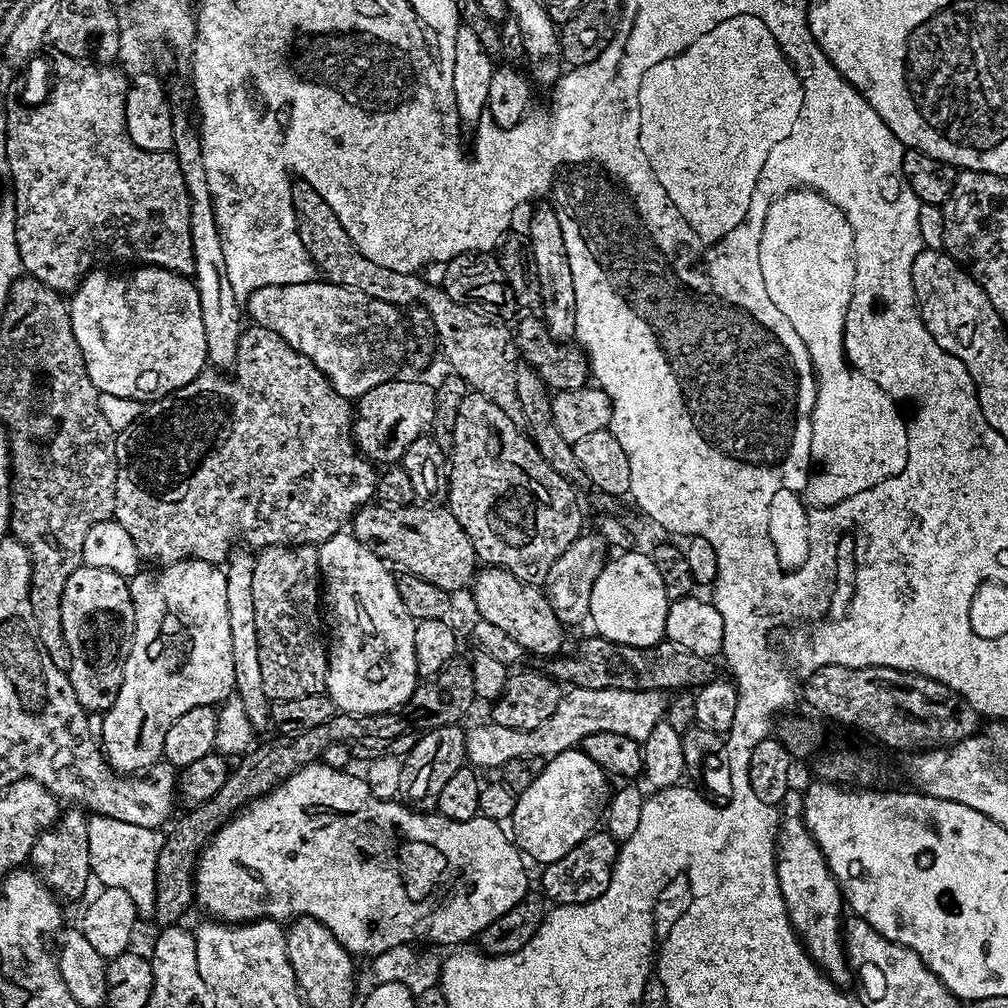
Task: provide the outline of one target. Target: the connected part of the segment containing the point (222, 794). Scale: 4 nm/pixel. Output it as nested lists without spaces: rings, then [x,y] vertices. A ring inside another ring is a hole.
[[[457,658],[450,661],[436,676],[427,677],[417,683],[412,691],[412,697],[407,704],[394,712],[379,712],[369,716],[355,716],[349,712],[337,711],[335,716],[326,718],[319,726],[306,730],[306,734],[297,736],[277,735],[276,740],[269,744],[253,747],[245,752],[241,764],[231,769],[225,784],[212,798],[202,802],[196,808],[189,808],[180,821],[167,829],[164,845],[157,860],[156,880],[156,912],[155,922],[160,928],[170,928],[181,923],[180,920],[188,912],[188,907],[194,904],[194,881],[196,878],[196,864],[200,854],[208,845],[212,835],[223,824],[233,819],[232,815],[241,808],[247,809],[253,802],[269,795],[278,784],[283,784],[289,776],[293,776],[300,768],[307,764],[315,764],[321,759],[323,751],[331,743],[355,741],[373,742],[372,740],[387,740],[392,742],[397,737],[403,737],[408,727],[427,730],[437,728],[443,724],[456,724],[471,710],[472,704],[477,703],[474,690],[474,674],[471,663],[462,662]]]

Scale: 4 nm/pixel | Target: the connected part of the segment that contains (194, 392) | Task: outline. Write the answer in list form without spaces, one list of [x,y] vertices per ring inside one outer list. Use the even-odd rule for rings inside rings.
[[[252,324],[245,327],[240,335],[240,341],[237,346],[237,356],[234,365],[234,372],[236,377],[232,380],[232,429],[227,432],[224,428],[216,428],[216,420],[220,424],[224,424],[228,420],[228,380],[223,376],[225,374],[220,370],[205,370],[196,376],[190,382],[186,382],[186,386],[182,386],[178,390],[171,392],[169,396],[161,396],[158,400],[153,400],[141,411],[140,416],[134,422],[130,422],[130,426],[119,429],[116,438],[116,511],[114,519],[117,520],[122,526],[126,526],[126,534],[130,534],[130,538],[134,538],[134,546],[138,546],[138,554],[141,561],[150,563],[152,566],[167,566],[170,564],[177,564],[183,560],[201,560],[207,564],[214,564],[217,566],[223,565],[228,559],[230,551],[231,540],[235,536],[241,536],[245,540],[245,545],[251,546],[253,549],[259,550],[262,548],[270,548],[274,544],[310,544],[319,546],[328,540],[336,532],[341,531],[355,516],[359,508],[364,507],[375,497],[376,494],[376,478],[378,475],[378,468],[369,457],[361,454],[354,443],[354,408],[350,403],[349,397],[338,394],[333,388],[332,383],[322,374],[322,370],[318,370],[318,366],[314,366],[314,362],[310,362],[310,358],[306,358],[302,354],[298,354],[298,350],[294,350],[282,338],[278,338],[278,334],[274,334],[274,330],[266,330],[260,324]]]

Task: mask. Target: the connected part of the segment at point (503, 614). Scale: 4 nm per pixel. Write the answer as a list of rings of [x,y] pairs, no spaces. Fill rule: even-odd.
[[[484,566],[477,571],[471,585],[472,600],[476,603],[479,619],[486,622],[494,622],[494,626],[506,630],[506,634],[510,634],[510,638],[514,638],[514,642],[518,642],[518,646],[522,646],[525,653],[536,656],[544,656],[543,658],[551,658],[561,651],[560,647],[564,644],[565,625],[554,614],[554,610],[550,606],[547,595],[539,587],[525,586],[518,578],[514,578],[514,574],[510,574],[504,568],[493,568]]]

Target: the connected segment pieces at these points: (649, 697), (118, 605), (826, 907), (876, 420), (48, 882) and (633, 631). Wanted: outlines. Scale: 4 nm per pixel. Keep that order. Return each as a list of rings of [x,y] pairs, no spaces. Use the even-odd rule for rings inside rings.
[[[569,687],[563,693],[558,702],[558,710],[542,722],[542,726],[534,726],[534,730],[514,730],[510,726],[502,726],[495,722],[480,724],[477,728],[468,728],[464,737],[464,750],[469,765],[477,769],[484,768],[503,769],[505,764],[512,760],[531,760],[533,758],[549,758],[562,754],[563,751],[575,749],[590,734],[626,734],[626,738],[634,738],[643,742],[650,738],[650,734],[656,726],[665,719],[669,701],[664,692],[639,692],[638,690],[610,690],[609,688],[578,688]]]
[[[84,564],[70,578],[66,578],[66,590],[62,590],[62,630],[66,646],[70,646],[72,665],[66,669],[68,680],[74,686],[78,702],[89,713],[103,714],[114,702],[122,686],[122,674],[126,658],[130,654],[132,639],[136,633],[136,611],[129,581],[110,570]]]
[[[799,815],[792,816],[783,821],[782,831],[778,837],[776,850],[776,873],[780,889],[784,895],[784,901],[788,907],[788,916],[792,920],[792,926],[796,935],[800,937],[800,943],[804,945],[804,951],[811,956],[812,961],[819,966],[820,971],[837,986],[844,986],[848,976],[850,980],[850,965],[842,943],[842,919],[840,915],[846,912],[846,901],[840,891],[840,883],[832,877],[832,871],[828,868],[828,861],[820,853],[816,840],[808,827],[804,825]]]
[[[788,184],[788,187],[791,191],[781,193],[775,197],[764,215],[758,248],[759,270],[762,273],[762,280],[766,282],[766,294],[770,294],[770,302],[774,302],[774,306],[778,306],[778,310],[782,310],[782,314],[786,314],[786,318],[790,322],[790,326],[794,326],[798,338],[802,338],[804,343],[803,351],[805,353],[808,352],[809,358],[812,359],[812,368],[816,371],[816,401],[812,404],[812,417],[810,417],[812,425],[812,441],[810,442],[812,460],[820,460],[820,469],[826,470],[828,473],[834,470],[842,473],[846,478],[846,488],[849,493],[870,490],[870,486],[878,486],[878,482],[882,482],[891,476],[896,476],[904,469],[904,463],[908,457],[908,425],[905,417],[903,415],[900,417],[900,412],[896,409],[899,408],[897,401],[888,396],[886,390],[882,390],[870,377],[865,376],[860,369],[852,367],[844,351],[844,327],[846,326],[848,307],[850,306],[850,298],[854,290],[854,274],[856,273],[853,228],[850,226],[849,220],[845,218],[845,215],[842,214],[836,204],[824,197],[824,188],[816,188],[816,184]]]
[[[72,806],[69,809],[69,812],[67,809],[51,828],[44,829],[36,837],[30,864],[41,882],[52,891],[53,896],[61,901],[80,899],[83,901],[88,882],[93,879],[87,846],[88,816],[79,807]]]
[[[625,551],[605,563],[602,574],[594,582],[591,594],[590,624],[593,624],[595,635],[604,636],[614,642],[622,642],[630,646],[654,646],[665,639],[666,618],[670,597],[662,582],[662,574],[658,574],[658,566],[652,561],[647,551]]]

